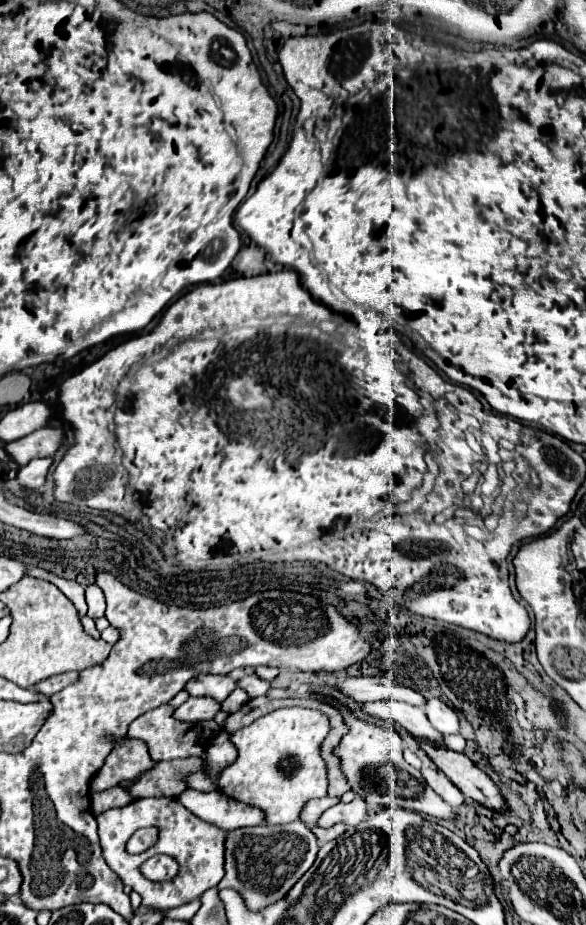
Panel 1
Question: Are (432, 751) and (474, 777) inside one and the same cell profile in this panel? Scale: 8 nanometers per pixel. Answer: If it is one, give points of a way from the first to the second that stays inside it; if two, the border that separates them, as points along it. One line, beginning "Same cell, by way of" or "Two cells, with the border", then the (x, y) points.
Same cell, by way of (452, 765)

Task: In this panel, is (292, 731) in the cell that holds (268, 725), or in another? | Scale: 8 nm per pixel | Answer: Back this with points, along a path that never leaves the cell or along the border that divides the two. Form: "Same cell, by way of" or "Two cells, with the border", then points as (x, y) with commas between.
Same cell, by way of (281, 732)

